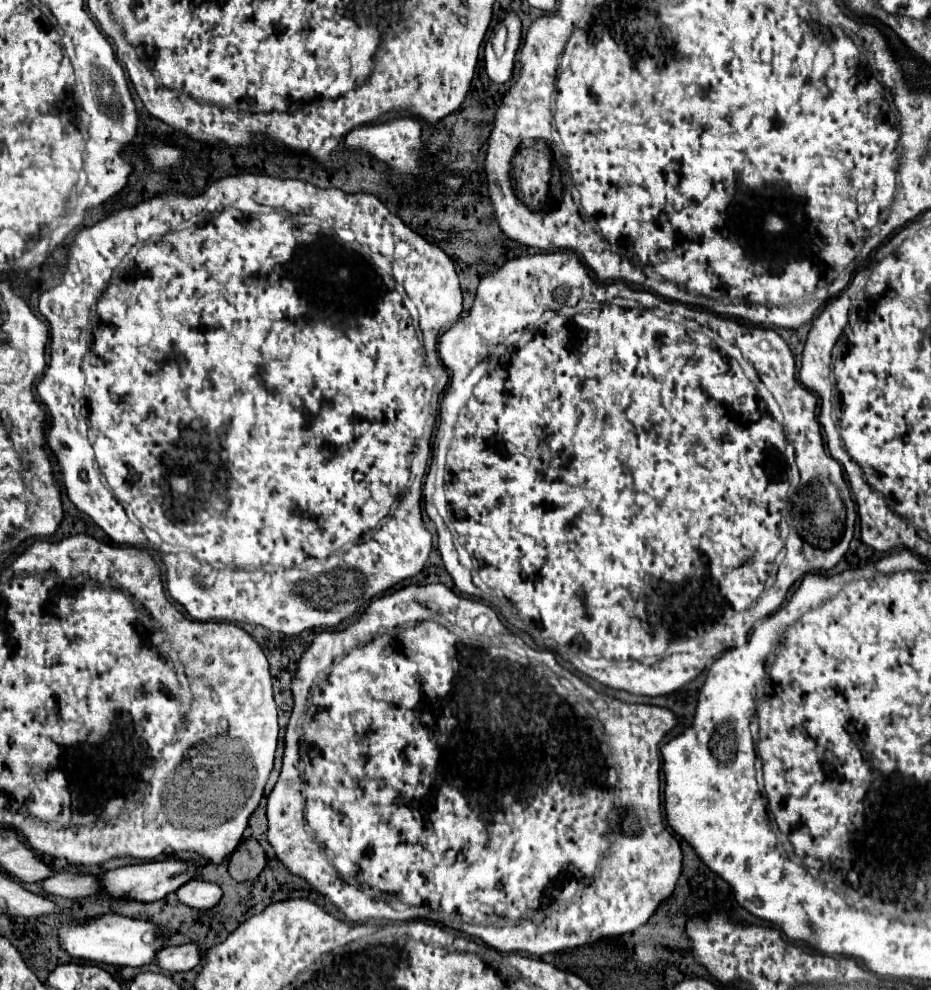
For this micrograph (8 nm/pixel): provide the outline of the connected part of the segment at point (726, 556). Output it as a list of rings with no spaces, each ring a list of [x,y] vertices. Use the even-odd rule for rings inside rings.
[[[566,250],[514,258],[496,274],[482,278],[474,306],[460,322],[452,324],[442,334],[438,352],[454,384],[450,382],[446,396],[441,401],[440,423],[433,444],[443,444],[445,440],[450,443],[446,454],[444,488],[454,518],[451,521],[447,508],[441,508],[440,516],[432,504],[434,470],[430,470],[426,476],[424,506],[438,530],[438,550],[444,566],[460,592],[492,604],[504,616],[513,616],[515,629],[530,634],[540,648],[551,649],[556,654],[560,652],[576,670],[602,682],[604,686],[642,696],[662,696],[680,690],[684,684],[696,680],[702,670],[724,650],[745,644],[754,622],[776,612],[798,578],[804,574],[822,574],[832,570],[848,552],[856,522],[856,508],[850,498],[850,488],[844,480],[842,466],[826,452],[820,424],[816,420],[816,396],[804,388],[804,384],[800,384],[788,344],[770,328],[738,323],[734,319],[684,304],[672,304],[650,292],[630,290],[622,282],[600,284],[588,276],[588,270],[578,256]],[[580,300],[598,302],[600,306],[594,310],[580,310],[574,316],[556,314],[546,322],[542,320],[544,310],[576,306]],[[486,356],[490,356],[488,372],[472,386],[472,382],[468,382],[472,376],[468,374],[476,364],[486,362]],[[786,492],[796,492],[792,516],[781,515],[791,514],[790,511],[782,511],[786,506]]]

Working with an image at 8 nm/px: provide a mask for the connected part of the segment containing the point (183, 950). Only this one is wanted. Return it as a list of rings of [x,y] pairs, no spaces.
[[[182,944],[182,946],[166,946],[156,954],[156,966],[170,974],[188,972],[198,964],[198,946]]]

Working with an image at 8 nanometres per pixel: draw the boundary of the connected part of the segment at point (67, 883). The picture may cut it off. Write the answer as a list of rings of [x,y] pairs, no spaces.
[[[56,872],[38,884],[44,888],[44,892],[62,898],[84,898],[100,892],[96,876],[80,876],[72,872]]]

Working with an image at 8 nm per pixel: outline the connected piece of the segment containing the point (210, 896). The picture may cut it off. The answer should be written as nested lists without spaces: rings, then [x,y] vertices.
[[[200,880],[200,886],[180,886],[176,890],[176,896],[180,902],[192,906],[192,908],[212,908],[222,898],[222,888],[214,882]]]

